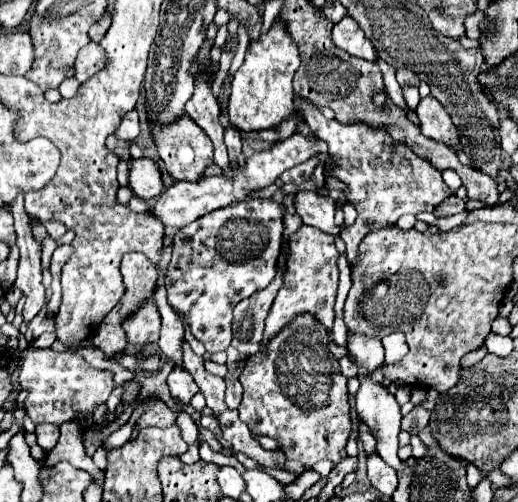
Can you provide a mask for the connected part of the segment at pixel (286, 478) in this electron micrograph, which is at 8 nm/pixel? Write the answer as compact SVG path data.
M260 465L259 469L270 474L274 479L276 479L281 484L287 485L294 482L297 479L296 476L294 476L289 472L268 468L267 466L264 466L264 465Z

